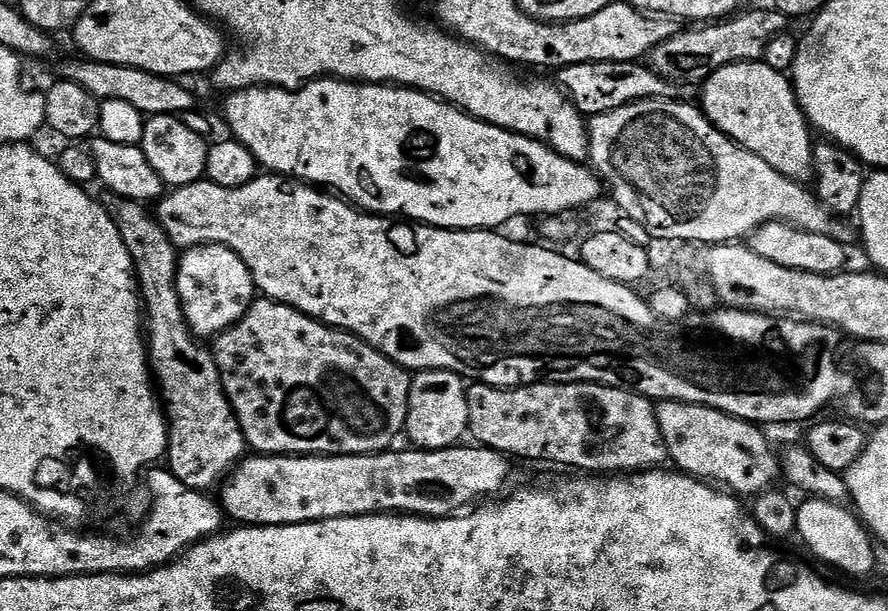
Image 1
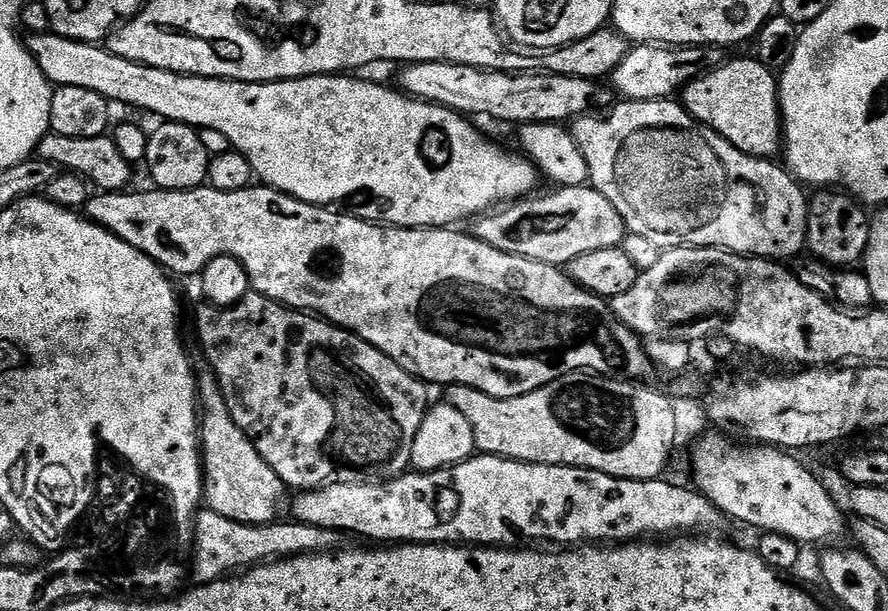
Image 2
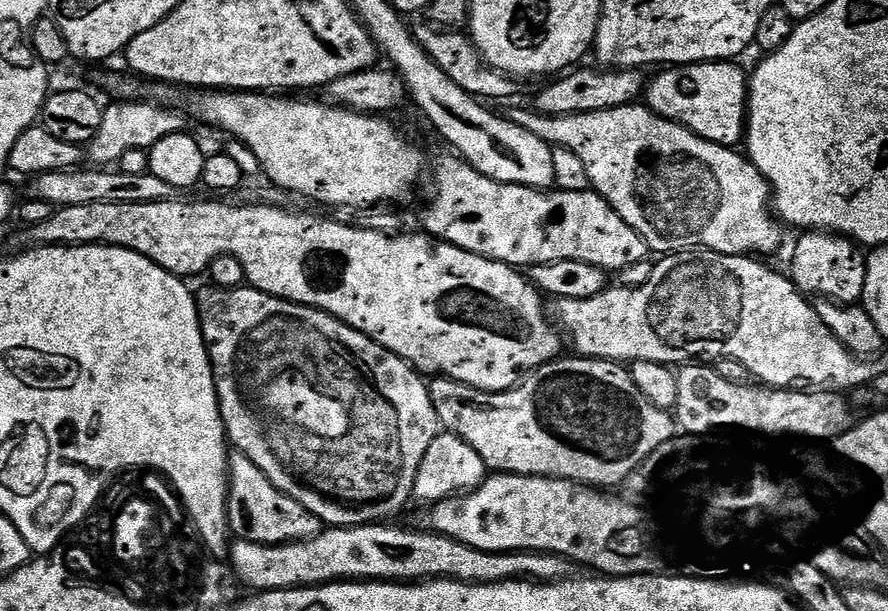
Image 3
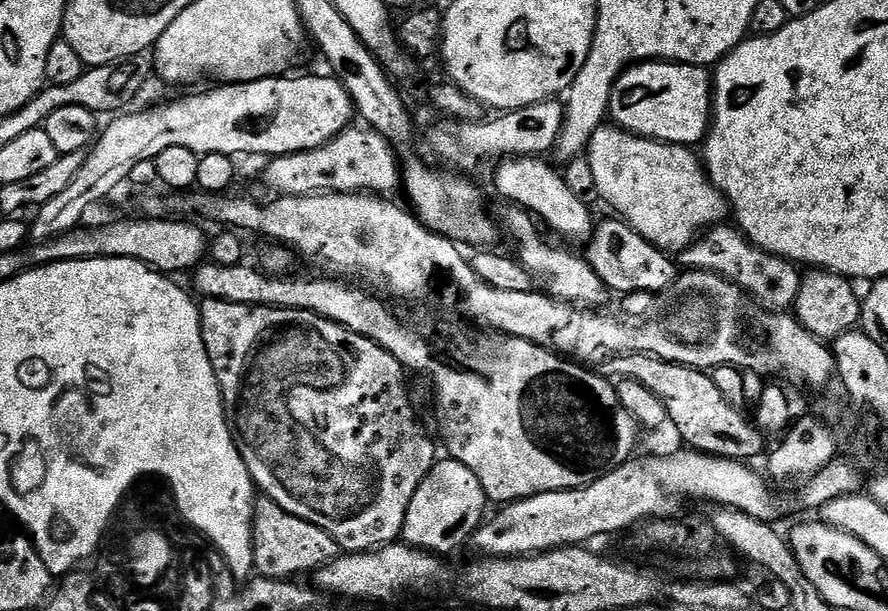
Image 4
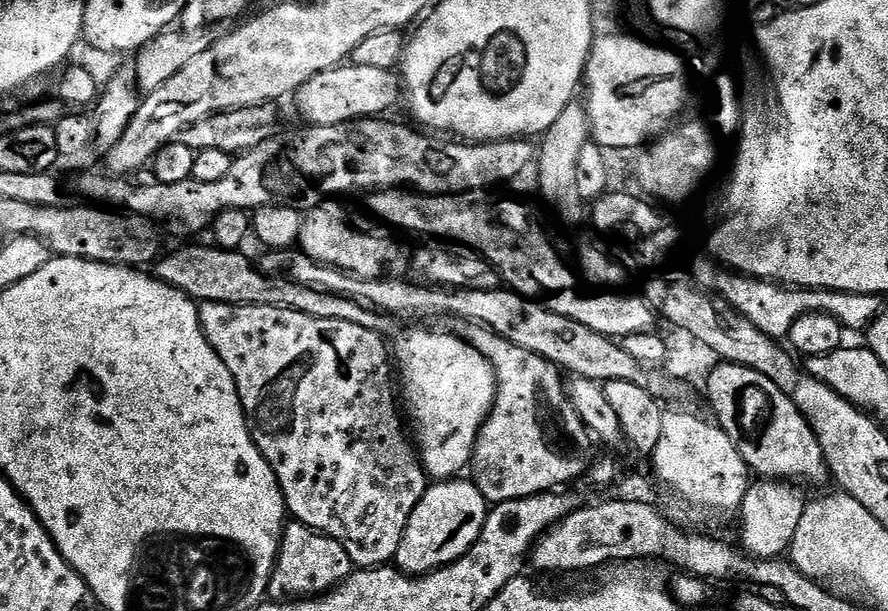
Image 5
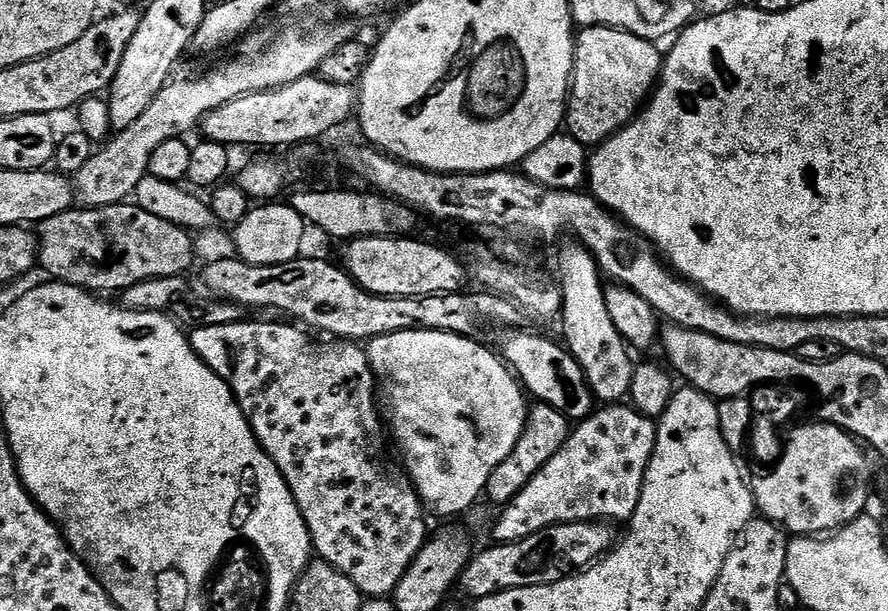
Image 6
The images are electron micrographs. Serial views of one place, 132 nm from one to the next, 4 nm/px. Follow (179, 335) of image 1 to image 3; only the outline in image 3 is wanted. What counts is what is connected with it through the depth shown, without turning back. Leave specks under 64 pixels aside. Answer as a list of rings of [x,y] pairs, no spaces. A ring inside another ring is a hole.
[[[233,451],[228,458],[226,515],[231,535],[235,539],[246,542],[289,544],[317,536],[322,531],[322,525],[317,516],[307,512],[298,502],[294,502],[294,498],[282,494],[282,490],[278,490],[274,482],[270,482],[270,478],[266,478],[266,474],[262,474],[262,470],[258,470],[258,466],[254,466],[254,462],[246,458],[246,454],[238,451]]]

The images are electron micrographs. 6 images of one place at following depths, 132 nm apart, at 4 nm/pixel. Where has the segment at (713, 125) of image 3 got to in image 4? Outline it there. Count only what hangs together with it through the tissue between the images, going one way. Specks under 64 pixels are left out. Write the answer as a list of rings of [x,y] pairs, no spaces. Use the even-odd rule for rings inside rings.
[[[666,60],[641,62],[625,68],[614,82],[608,103],[608,116],[615,127],[625,128],[635,136],[645,136],[647,140],[661,140],[663,144],[696,146],[707,136],[712,122],[713,87],[714,80],[709,69],[699,64],[677,64]]]

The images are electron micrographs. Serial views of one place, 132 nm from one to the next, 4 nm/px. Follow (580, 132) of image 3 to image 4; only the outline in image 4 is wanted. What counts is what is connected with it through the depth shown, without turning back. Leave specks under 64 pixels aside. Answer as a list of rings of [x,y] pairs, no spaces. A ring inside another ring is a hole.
[[[601,126],[594,130],[586,149],[590,170],[594,170],[594,182],[598,182],[600,200],[613,208],[615,215],[655,248],[663,248],[669,254],[679,254],[697,239],[698,234],[715,228],[730,212],[730,205],[723,192],[712,183],[702,163],[691,147],[683,144],[663,144],[661,140],[647,140],[635,136],[625,128]]]

